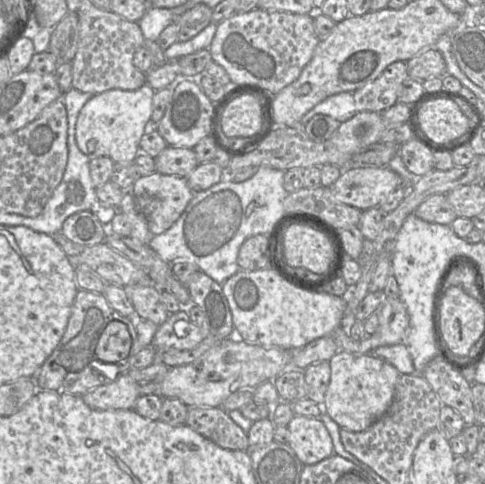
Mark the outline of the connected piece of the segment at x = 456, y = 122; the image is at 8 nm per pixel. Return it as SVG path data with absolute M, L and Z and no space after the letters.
M432 99L413 113L416 132L430 143L446 143L461 136L469 127L468 118L459 106L448 99Z

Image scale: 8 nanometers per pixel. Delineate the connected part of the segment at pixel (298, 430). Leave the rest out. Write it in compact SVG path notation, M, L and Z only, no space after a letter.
M295 416L287 428L287 444L304 465L316 464L334 454L331 436L320 418Z

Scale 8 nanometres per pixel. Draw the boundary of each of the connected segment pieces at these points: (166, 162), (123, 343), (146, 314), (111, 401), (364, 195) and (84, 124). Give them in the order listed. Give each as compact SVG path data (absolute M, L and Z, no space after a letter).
M168 146L154 159L156 172L165 175L187 177L199 165L192 148Z
M110 322L96 345L96 358L102 363L129 361L132 337L128 327L120 322Z
M133 286L124 287L138 317L149 320L156 325L163 324L170 316L160 300L161 292L155 287Z
M127 373L82 395L85 404L94 410L133 409L139 397L140 384Z
M388 166L344 168L340 177L328 188L335 199L361 211L381 204L397 187L403 186L402 178Z
M145 84L137 90L110 89L94 94L82 107L75 126L80 151L90 159L106 156L114 163L129 164L140 153L140 140L151 121L155 90Z

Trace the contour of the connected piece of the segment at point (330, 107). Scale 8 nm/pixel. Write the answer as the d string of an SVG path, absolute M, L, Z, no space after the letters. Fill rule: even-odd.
M340 92L327 97L309 110L300 120L299 126L303 128L317 114L328 115L342 123L351 119L357 112L353 92Z

